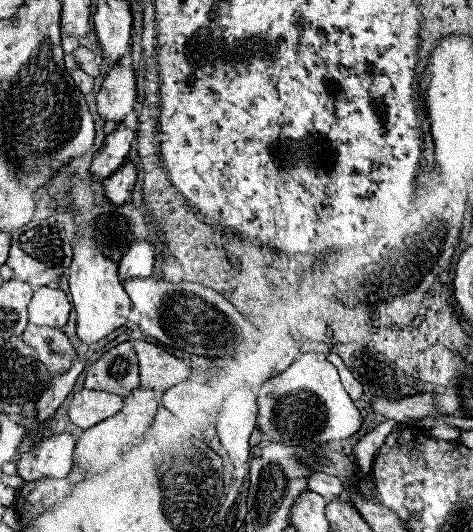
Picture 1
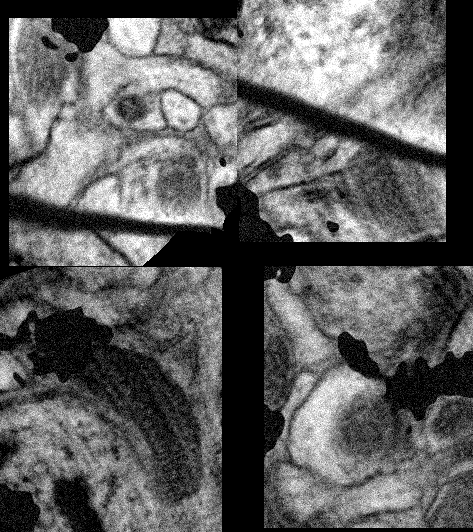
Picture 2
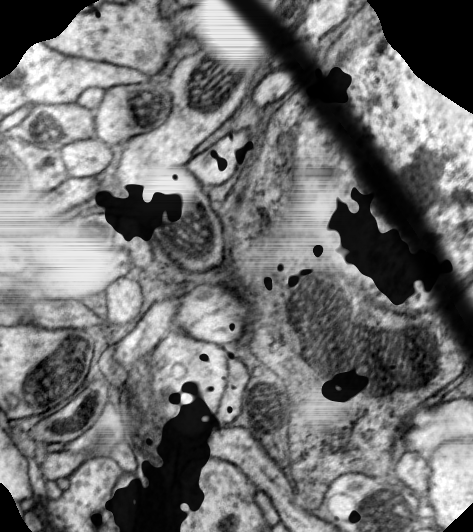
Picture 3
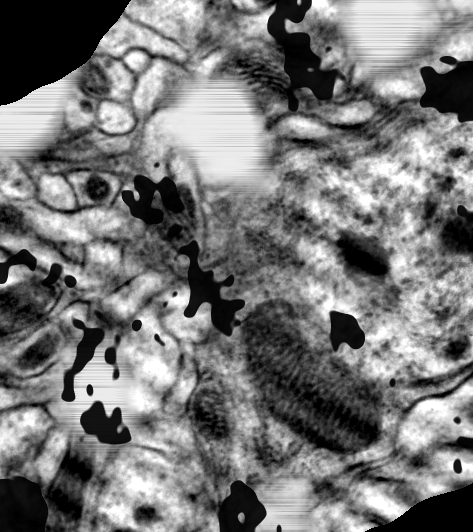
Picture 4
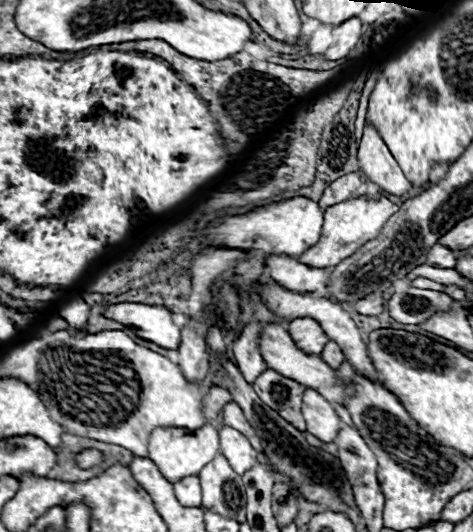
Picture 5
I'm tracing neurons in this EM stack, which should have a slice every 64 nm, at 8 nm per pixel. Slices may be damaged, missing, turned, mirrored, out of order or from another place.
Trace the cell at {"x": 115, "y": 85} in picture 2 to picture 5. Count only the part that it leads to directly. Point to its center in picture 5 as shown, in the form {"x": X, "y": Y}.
{"x": 247, "y": 355}

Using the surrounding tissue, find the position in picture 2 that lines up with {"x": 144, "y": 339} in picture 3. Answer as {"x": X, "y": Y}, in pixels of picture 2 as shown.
{"x": 359, "y": 500}

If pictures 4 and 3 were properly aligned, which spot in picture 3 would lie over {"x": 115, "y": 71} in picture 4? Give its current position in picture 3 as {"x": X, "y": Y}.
{"x": 70, "y": 115}

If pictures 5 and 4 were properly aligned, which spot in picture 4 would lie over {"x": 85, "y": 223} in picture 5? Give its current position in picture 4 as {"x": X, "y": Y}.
{"x": 410, "y": 212}

